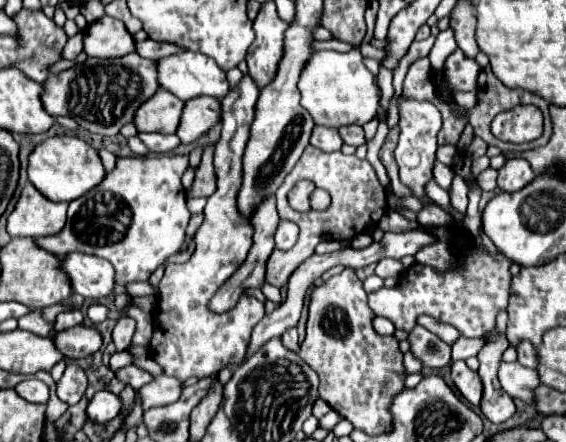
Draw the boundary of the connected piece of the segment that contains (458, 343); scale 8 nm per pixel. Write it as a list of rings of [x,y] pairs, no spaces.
[[[457,338],[453,344],[451,344],[451,360],[457,362],[457,360],[467,360],[469,356],[477,356],[481,348],[484,346],[484,339],[481,338]]]

